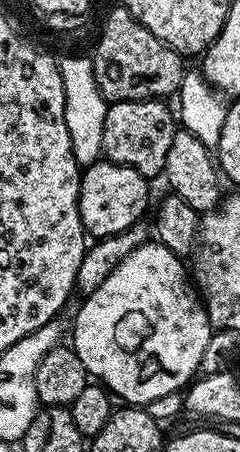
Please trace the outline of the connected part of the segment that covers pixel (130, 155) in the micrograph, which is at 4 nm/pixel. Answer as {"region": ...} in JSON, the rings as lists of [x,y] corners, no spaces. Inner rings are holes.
{"region":[[[116,100],[104,114],[102,156],[120,166],[132,166],[141,176],[161,177],[176,131],[176,116],[162,100]],[[171,112],[171,113],[170,113]],[[175,124],[175,125],[174,125]]]}

